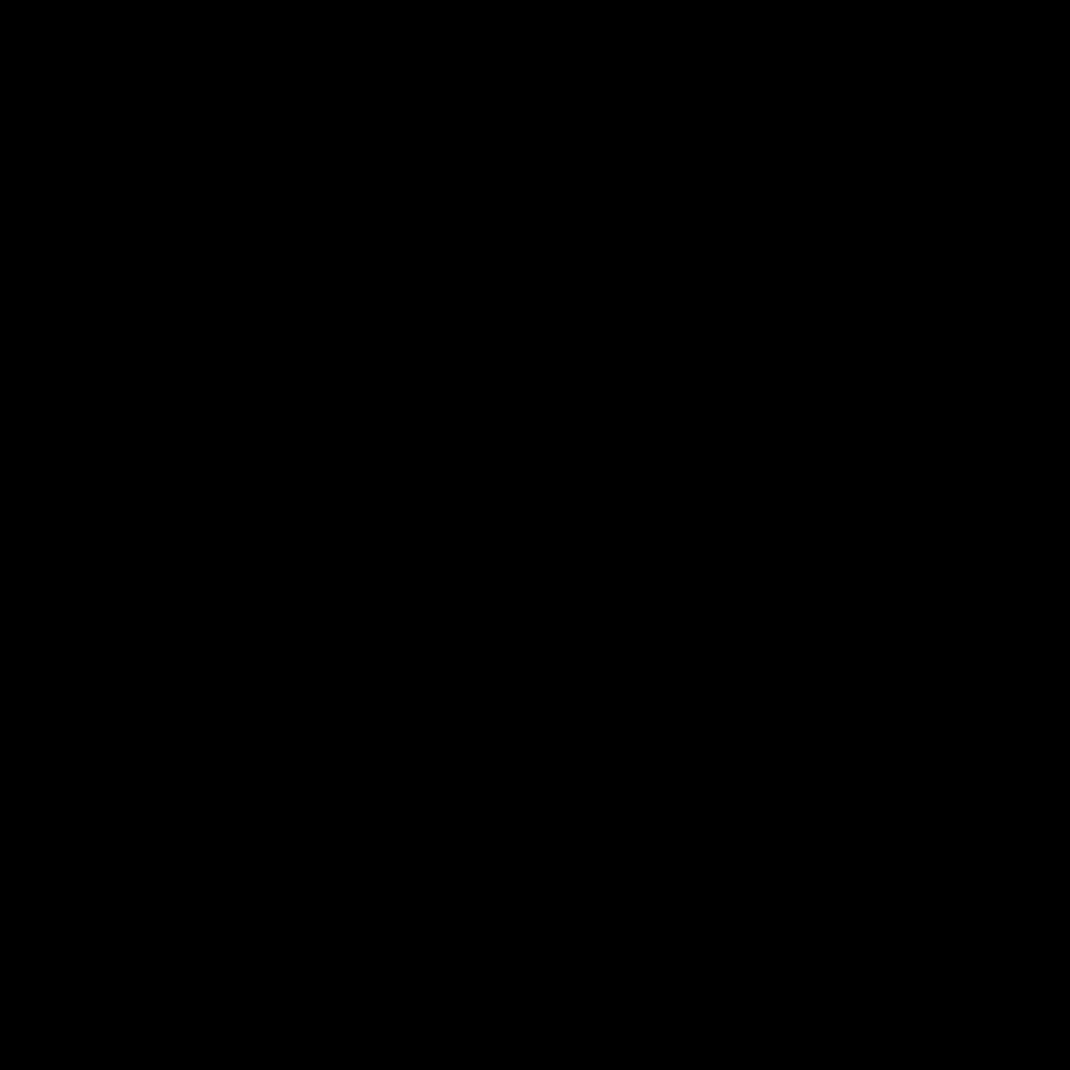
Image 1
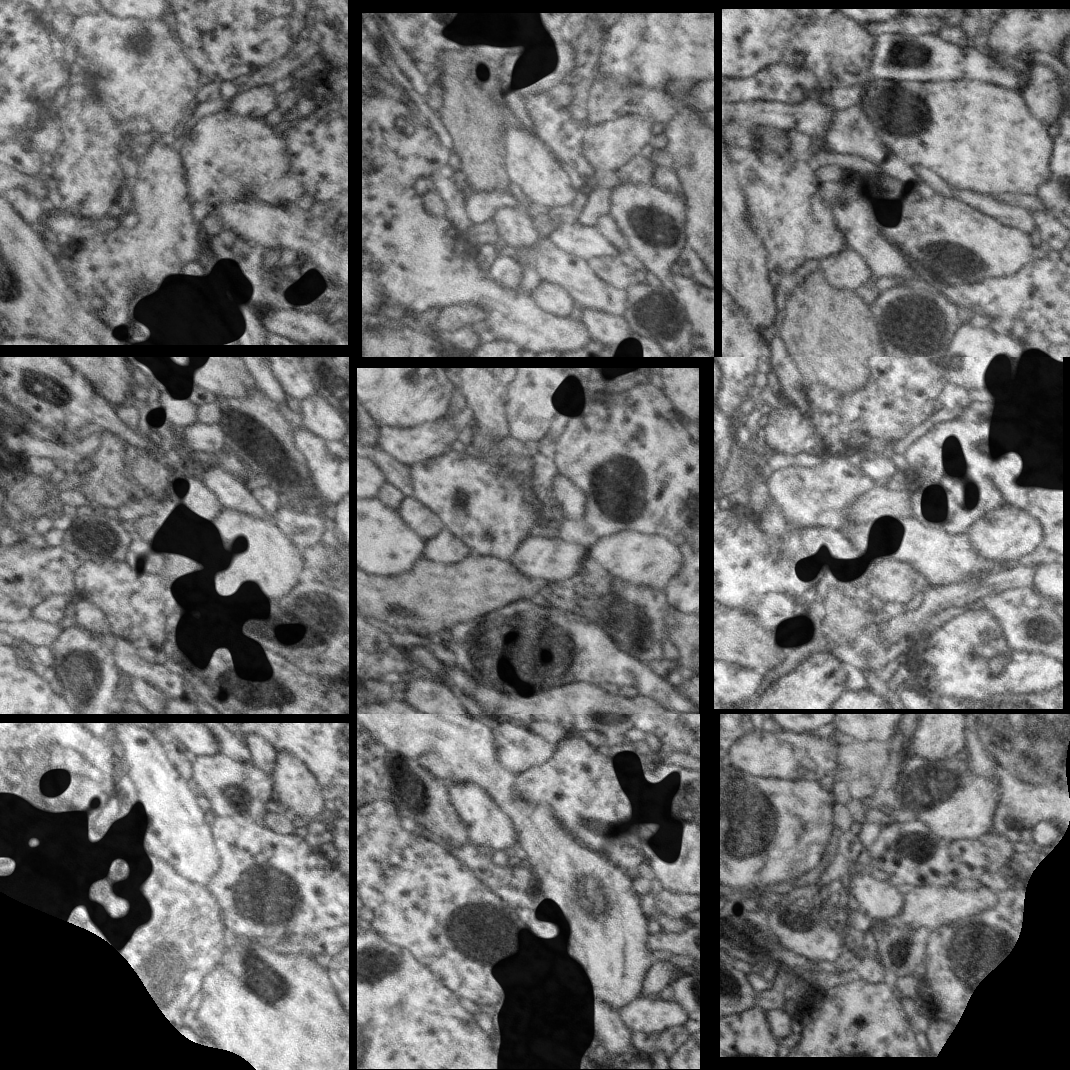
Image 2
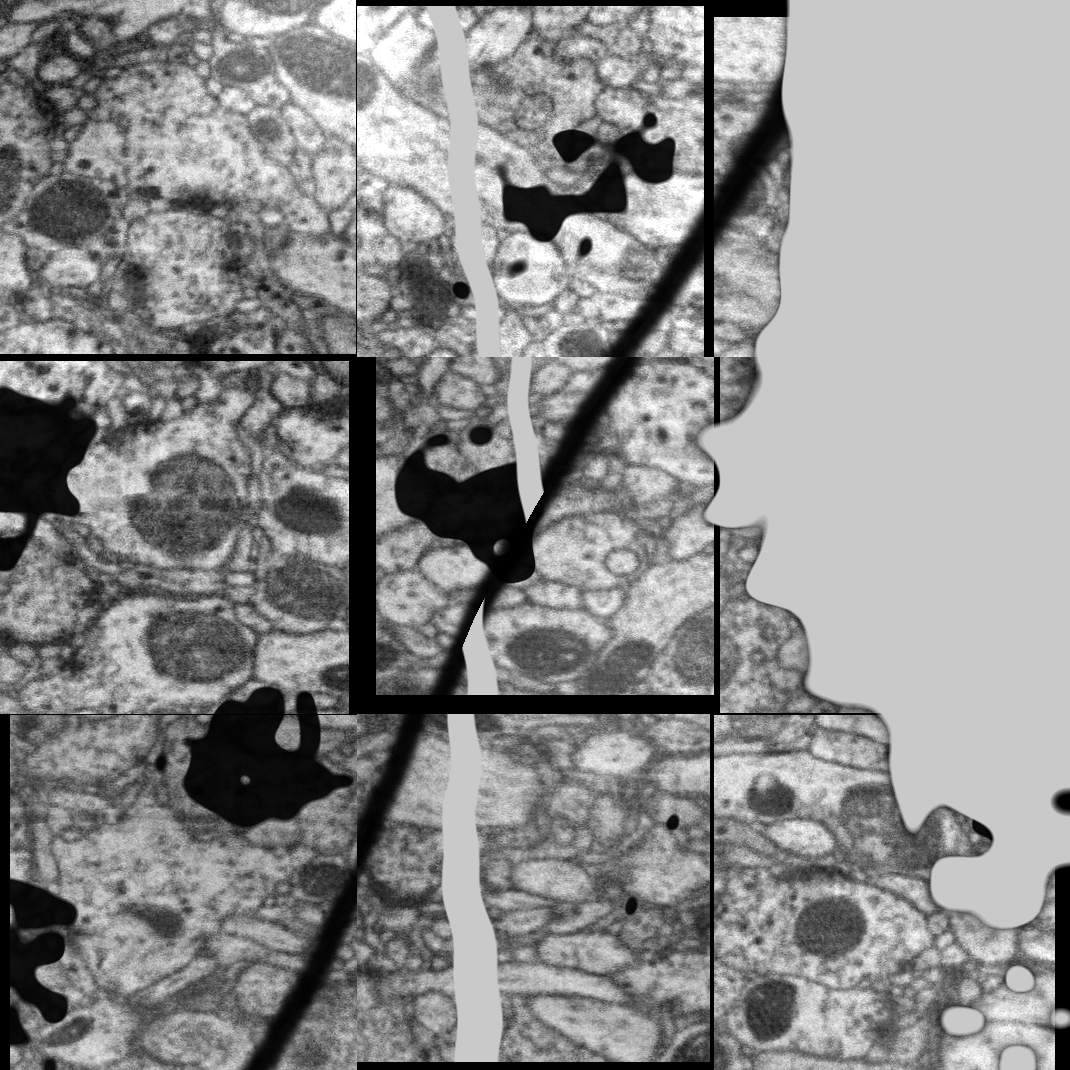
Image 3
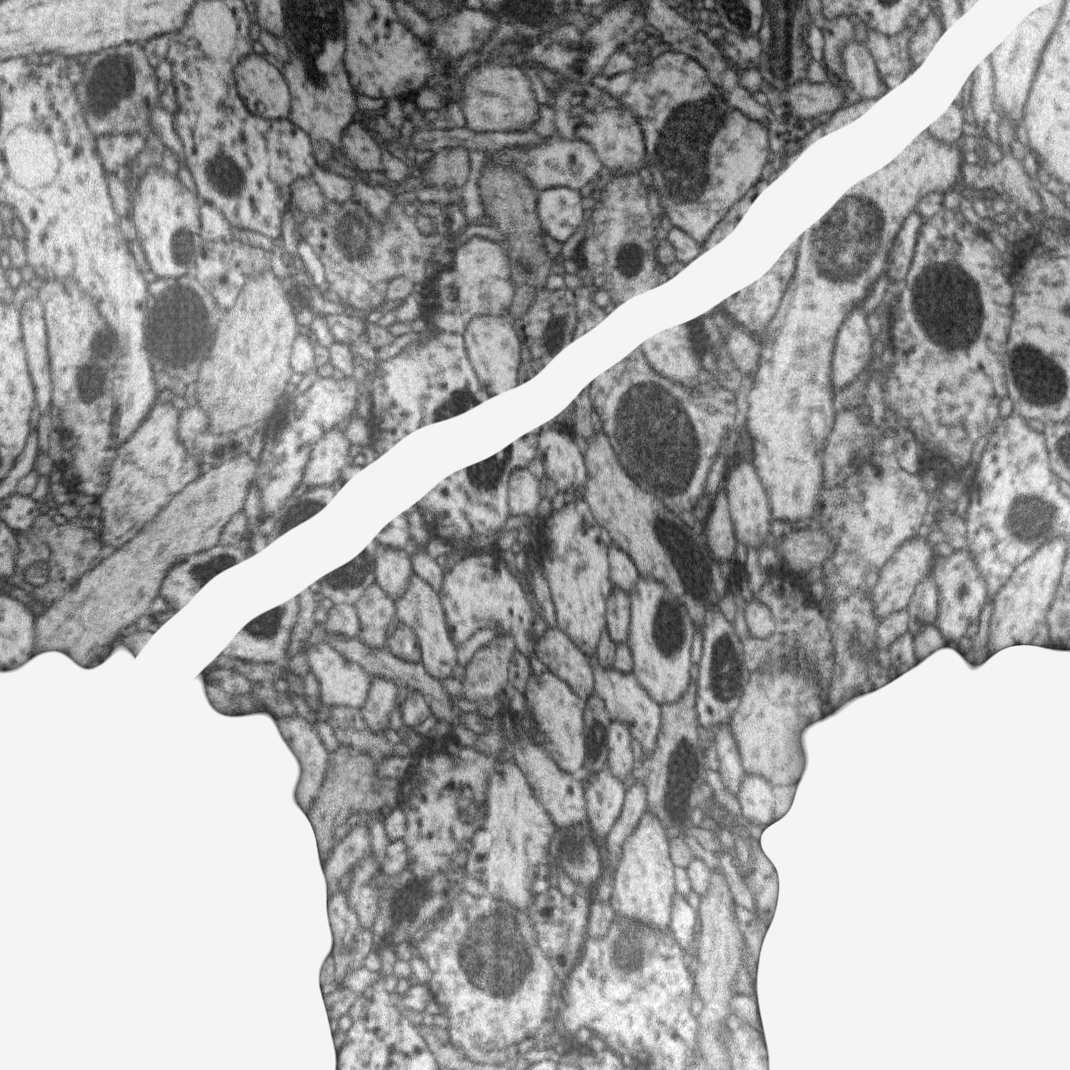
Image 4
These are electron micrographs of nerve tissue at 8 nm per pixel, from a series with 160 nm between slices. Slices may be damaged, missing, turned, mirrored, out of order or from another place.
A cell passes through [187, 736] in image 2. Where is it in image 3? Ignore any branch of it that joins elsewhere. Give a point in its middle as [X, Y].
[522, 922]

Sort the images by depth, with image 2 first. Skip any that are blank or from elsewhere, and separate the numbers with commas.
2, 4, 3

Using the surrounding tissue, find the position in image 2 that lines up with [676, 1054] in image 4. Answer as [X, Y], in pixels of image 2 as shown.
[64, 269]

